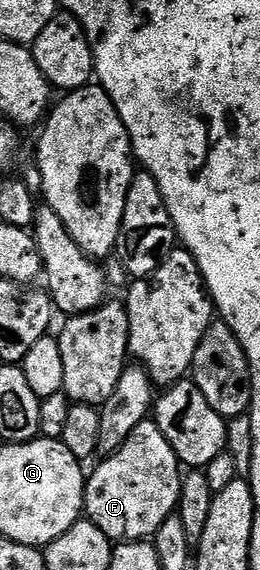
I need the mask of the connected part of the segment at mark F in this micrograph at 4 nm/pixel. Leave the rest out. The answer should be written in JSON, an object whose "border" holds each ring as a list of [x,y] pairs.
{"border":[[[147,420],[136,424],[136,428],[132,428],[132,432],[128,436],[128,440],[124,440],[124,444],[120,444],[120,448],[115,454],[107,454],[101,459],[102,463],[93,471],[89,471],[86,480],[86,505],[84,507],[85,517],[92,523],[96,524],[96,528],[100,528],[100,532],[104,532],[104,536],[108,536],[115,543],[124,542],[140,542],[143,540],[153,539],[155,532],[160,528],[160,524],[164,524],[164,520],[170,518],[178,509],[178,501],[180,500],[180,488],[182,487],[183,467],[180,465],[176,452],[172,452],[172,444],[168,444],[168,440],[164,440],[164,432],[160,432],[160,428],[153,420]]]}

